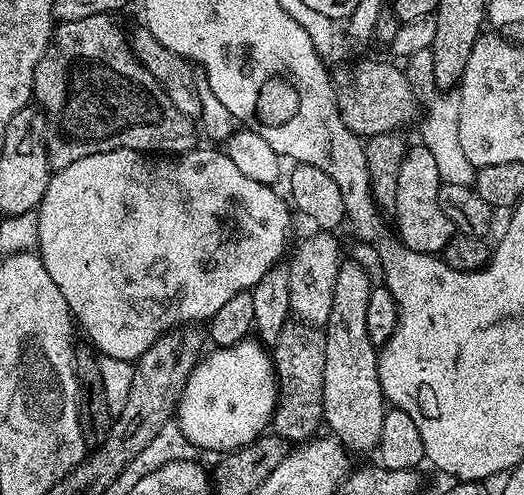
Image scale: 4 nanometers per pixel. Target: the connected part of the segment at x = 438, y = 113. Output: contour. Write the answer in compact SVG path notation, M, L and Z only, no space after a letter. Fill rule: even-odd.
M430 49L417 51L417 55L406 66L405 72L411 79L411 86L419 98L425 112L422 114L423 137L421 144L429 147L433 159L437 162L437 175L444 185L461 183L474 186L476 165L469 163L465 150L461 148L461 131L459 130L459 99L454 92L440 89L433 77L433 59Z

